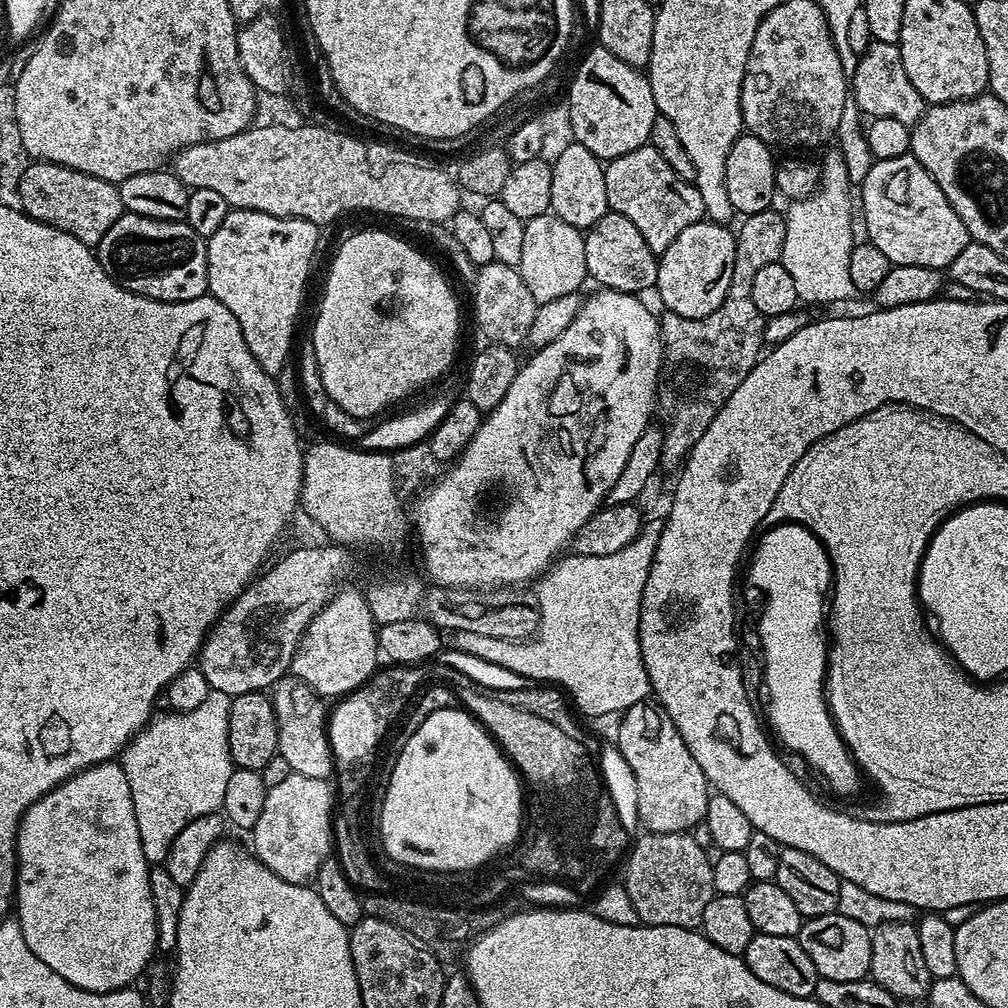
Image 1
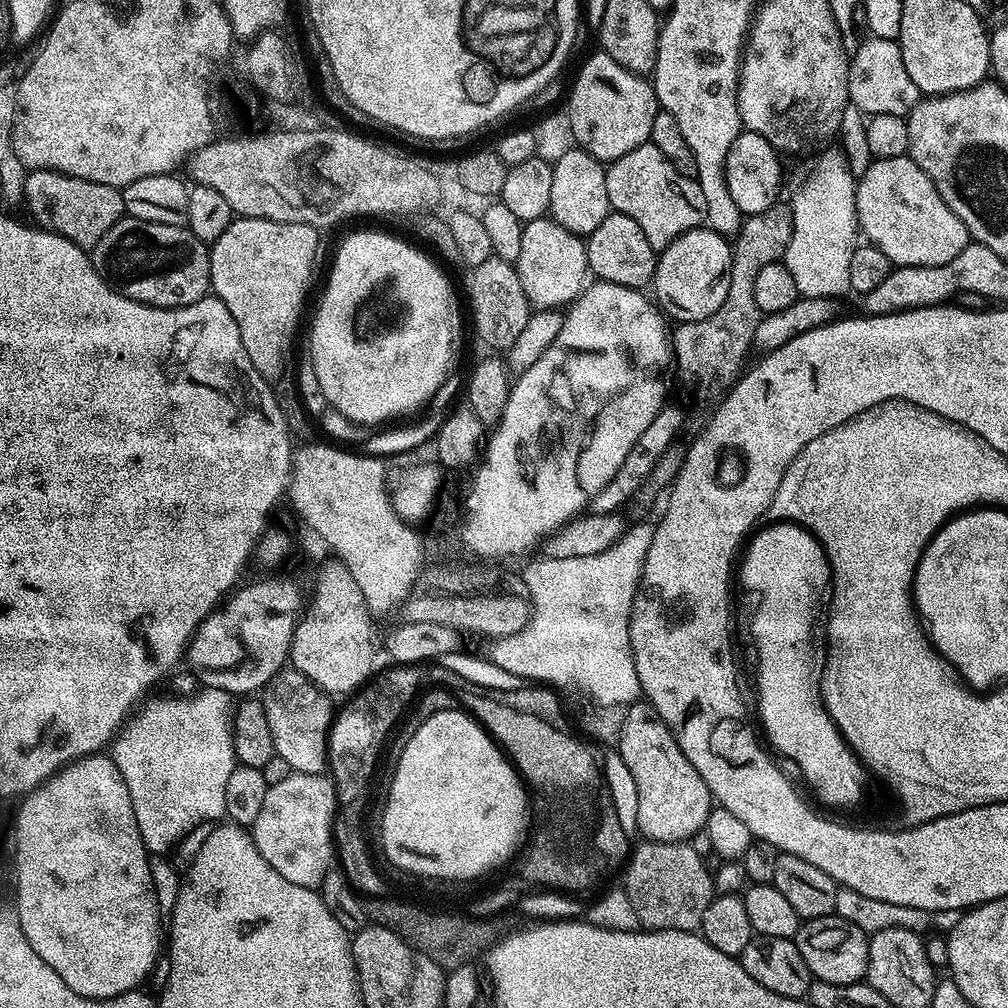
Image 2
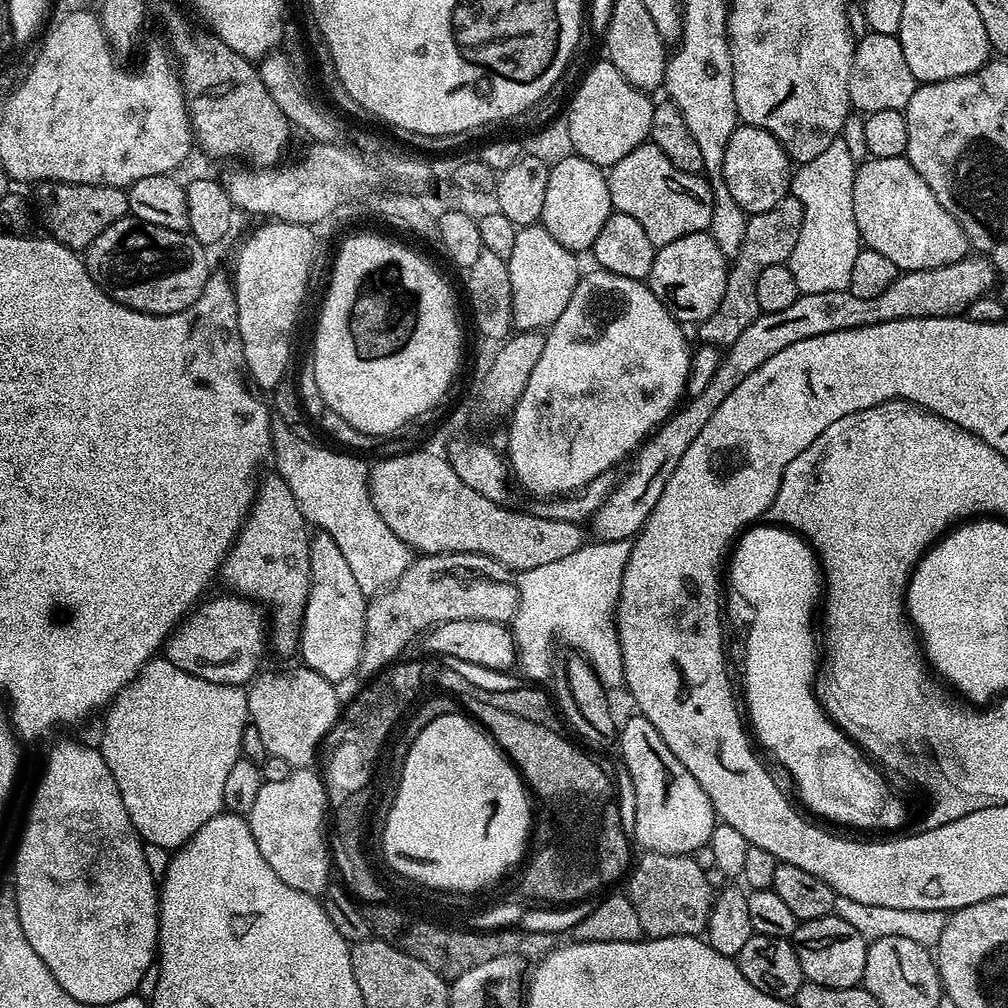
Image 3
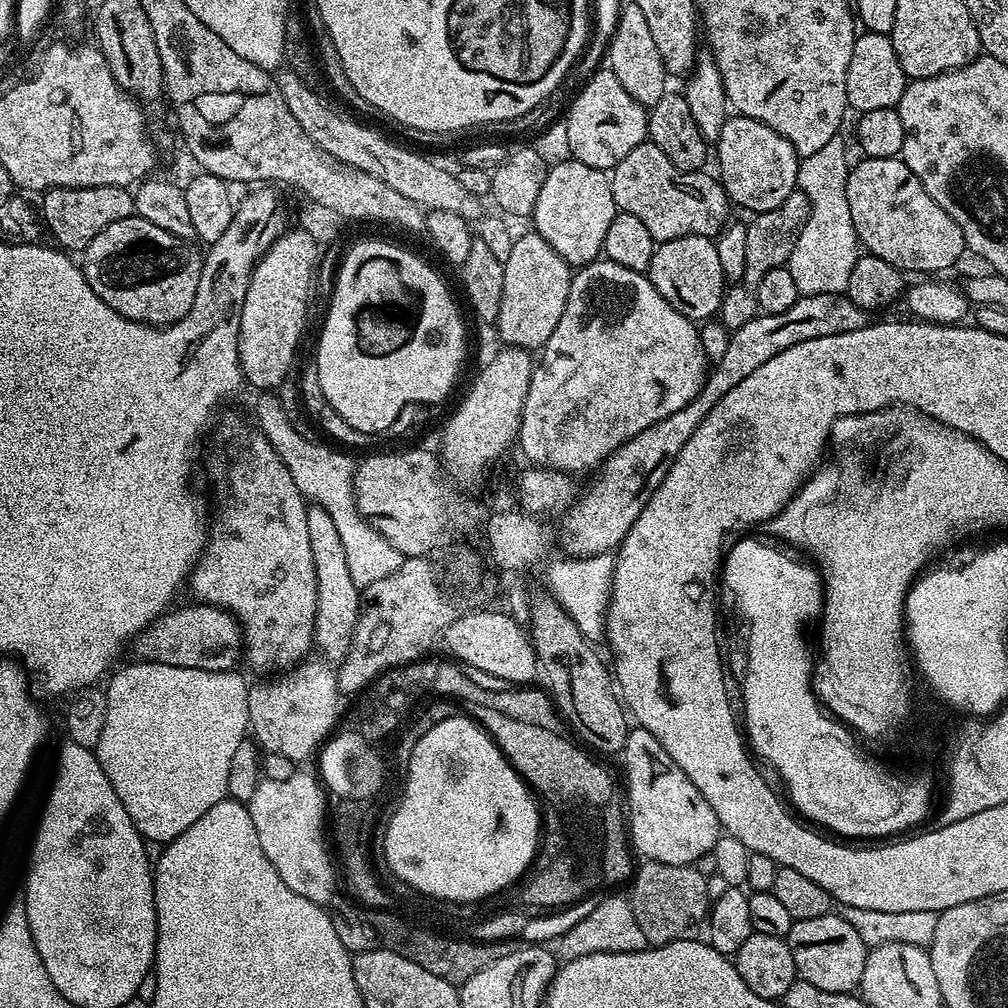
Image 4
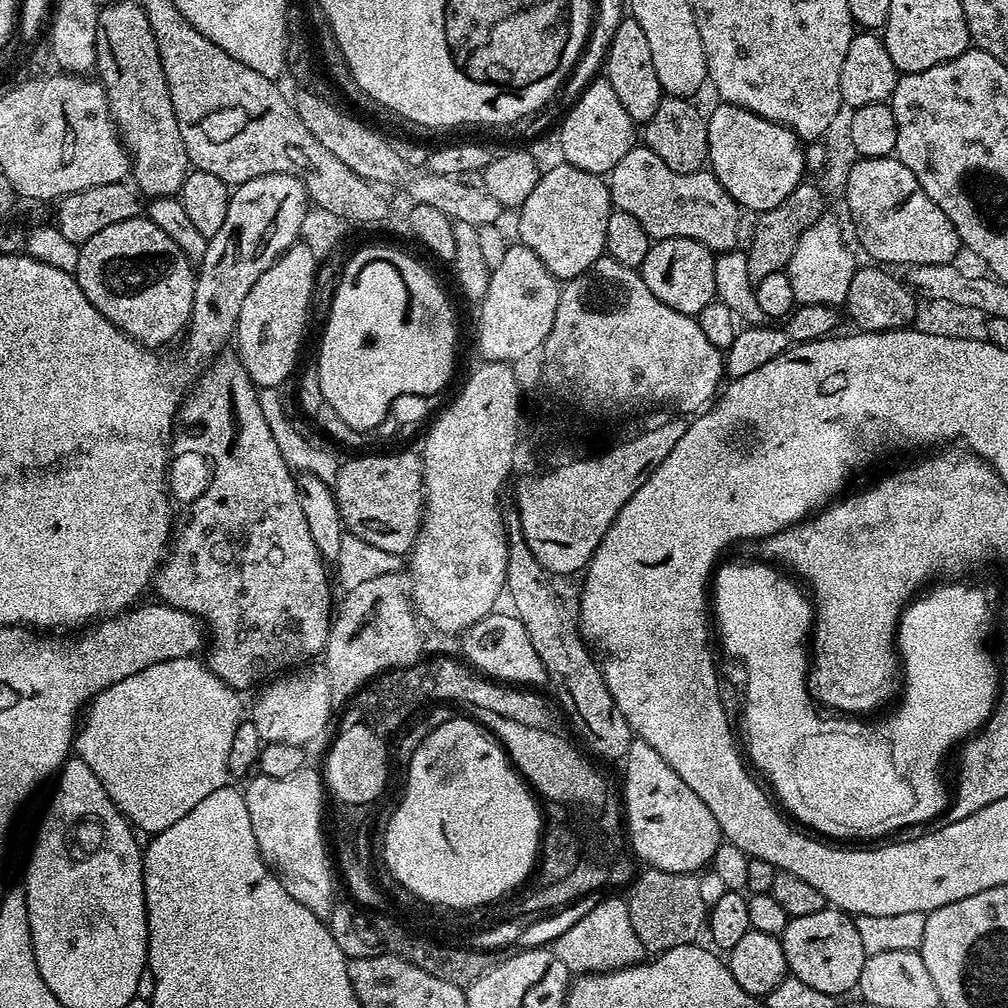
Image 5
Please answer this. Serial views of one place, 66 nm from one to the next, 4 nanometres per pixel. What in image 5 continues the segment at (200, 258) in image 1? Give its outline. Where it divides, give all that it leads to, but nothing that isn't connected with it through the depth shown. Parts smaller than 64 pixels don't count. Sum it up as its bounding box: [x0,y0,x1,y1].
[74,215,197,350]

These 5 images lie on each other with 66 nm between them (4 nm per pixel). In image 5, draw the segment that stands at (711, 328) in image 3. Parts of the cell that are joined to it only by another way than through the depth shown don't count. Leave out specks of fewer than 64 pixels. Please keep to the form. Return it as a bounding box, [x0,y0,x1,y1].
[747,183,825,282]

